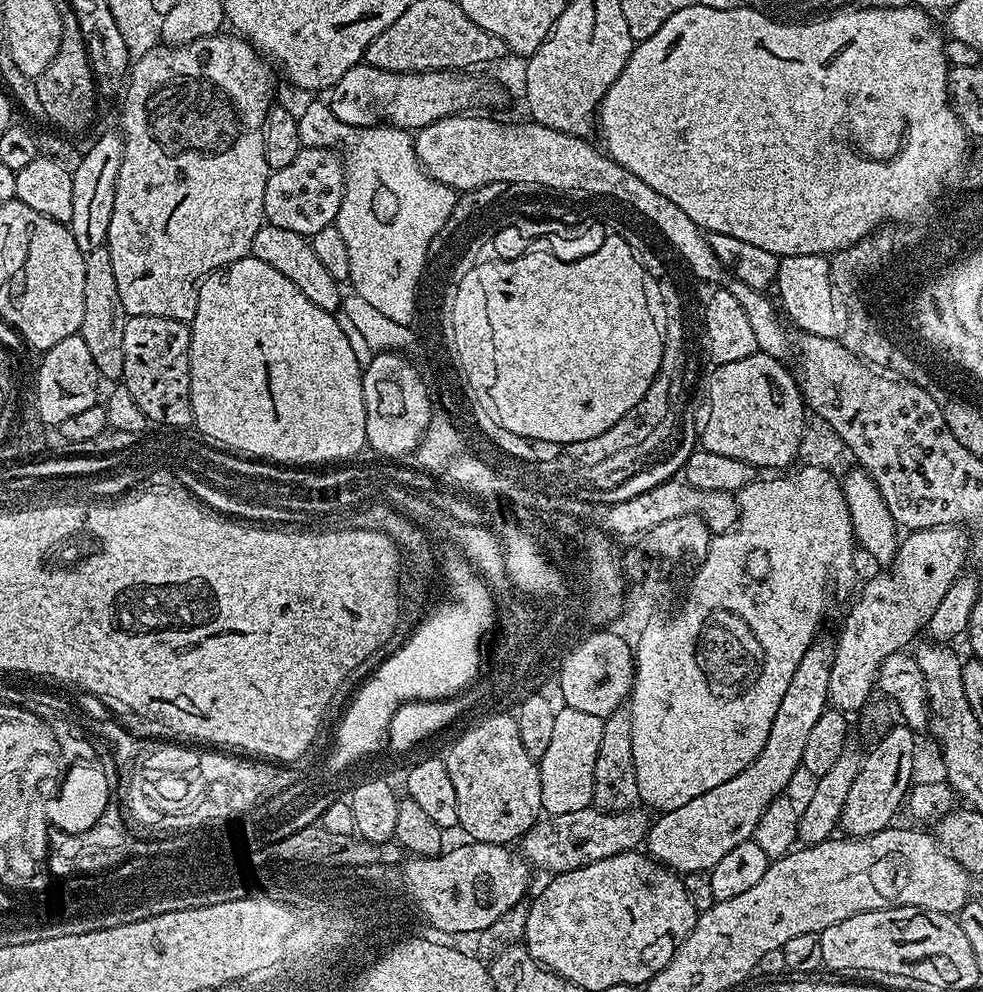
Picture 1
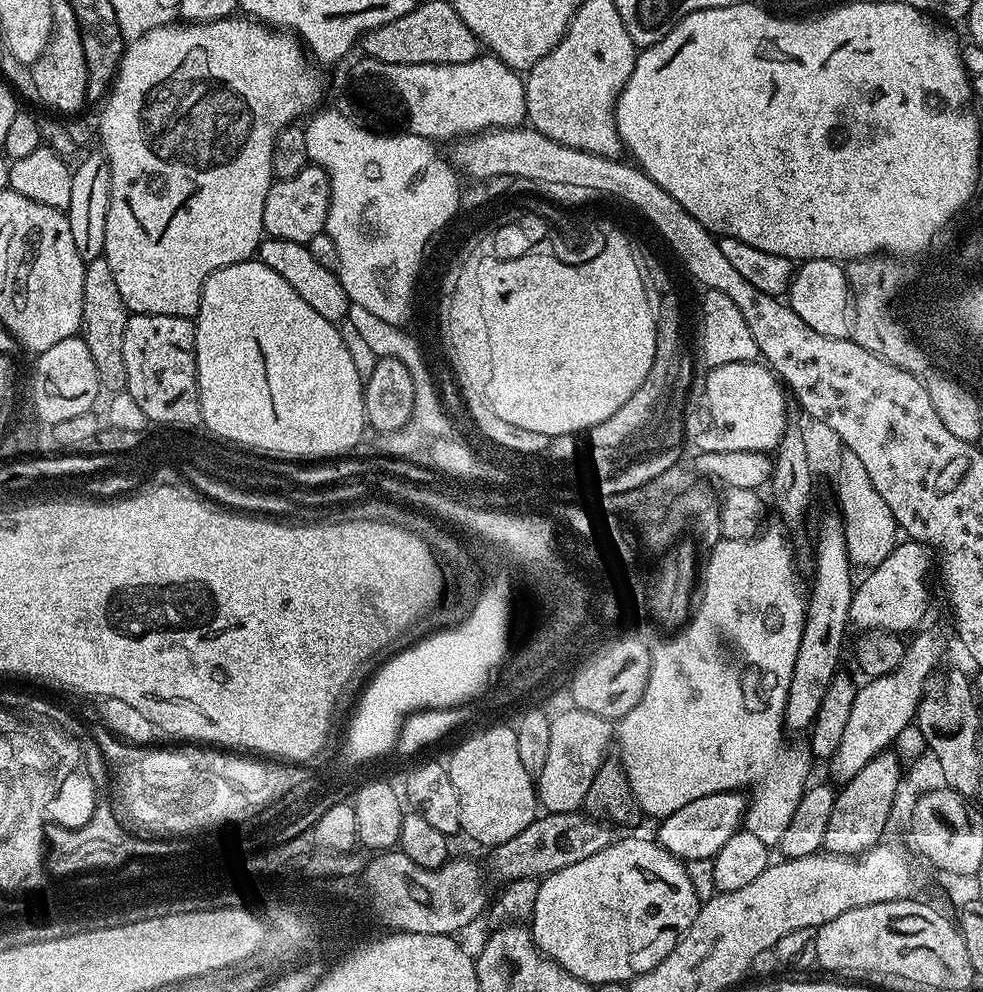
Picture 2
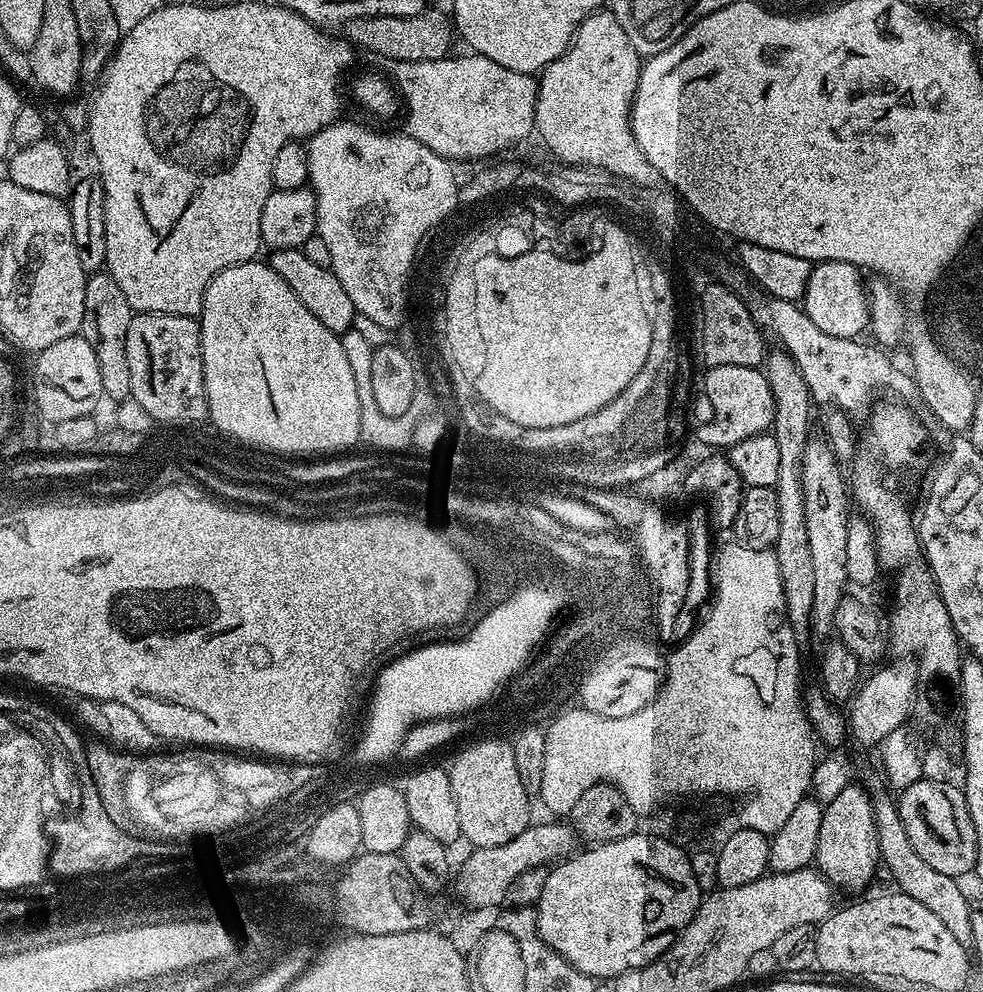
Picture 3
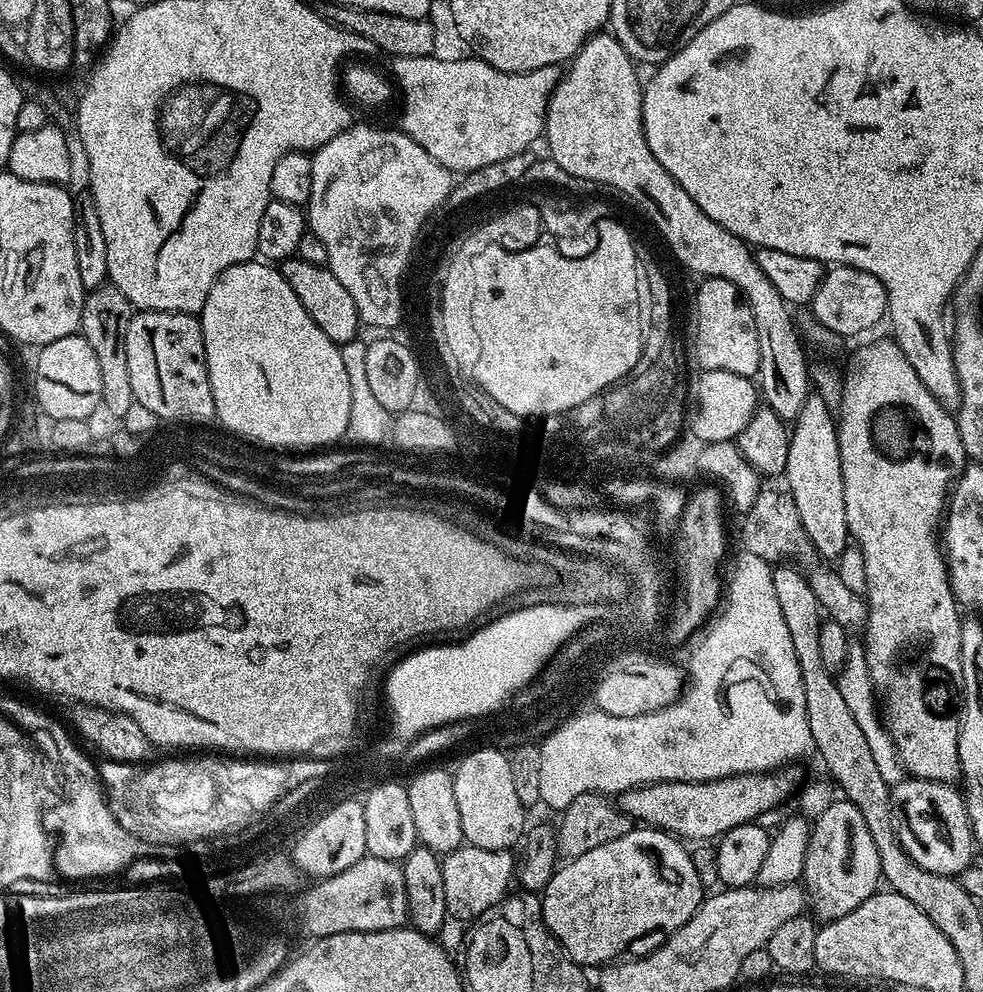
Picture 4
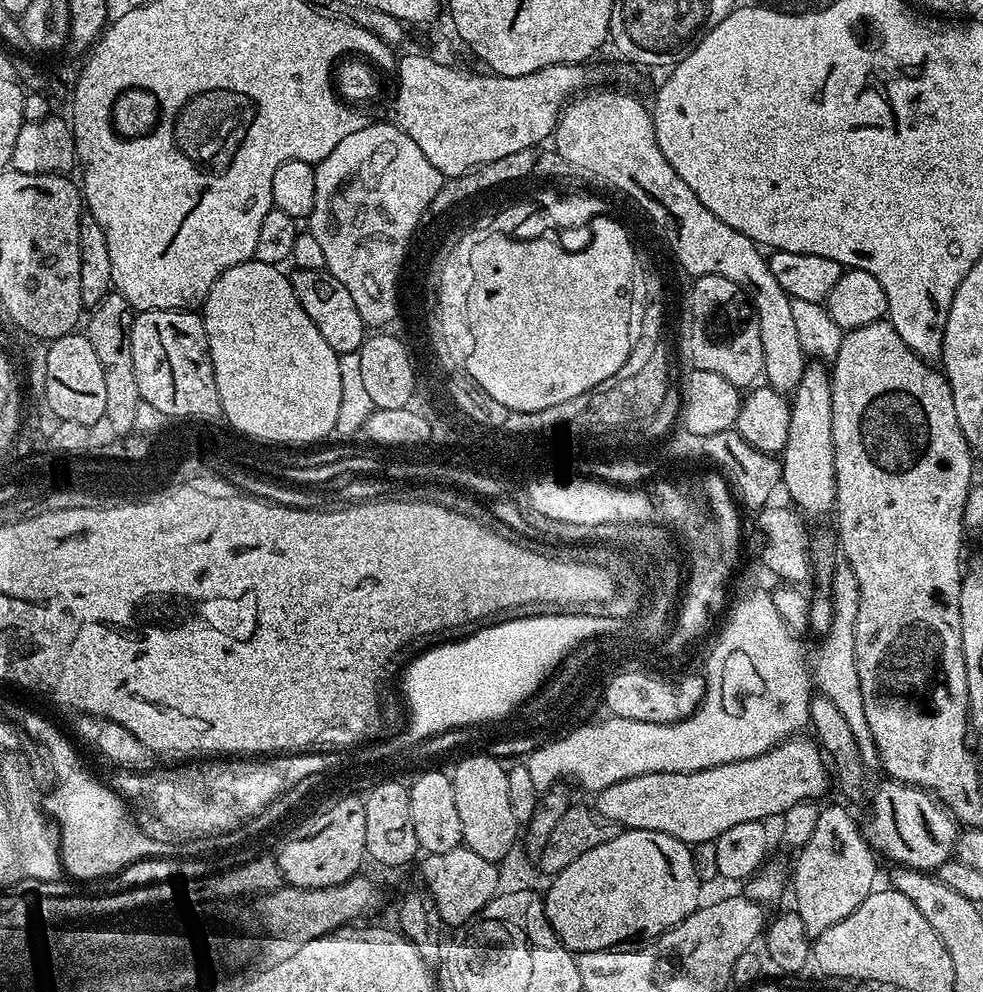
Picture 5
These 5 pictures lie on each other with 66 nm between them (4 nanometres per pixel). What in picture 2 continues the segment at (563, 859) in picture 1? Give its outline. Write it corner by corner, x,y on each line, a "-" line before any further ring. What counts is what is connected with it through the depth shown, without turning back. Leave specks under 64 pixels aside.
580,810
540,814
530,826
526,826
526,830
522,830
522,834
491,849
492,868
500,882
543,878
552,872
566,870
566,866
574,866
574,862
591,858
598,854
598,850
606,850
614,839
612,832
613,829
603,820
593,820

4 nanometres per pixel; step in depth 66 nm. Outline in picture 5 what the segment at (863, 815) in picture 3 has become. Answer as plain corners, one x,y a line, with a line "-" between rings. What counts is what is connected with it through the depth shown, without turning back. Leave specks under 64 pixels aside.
840,804
820,808
818,826
810,842
795,853
796,869
790,872
790,892
796,895
794,910
802,918
809,937
821,936
830,926
842,922
877,887
877,853
868,843
861,825

